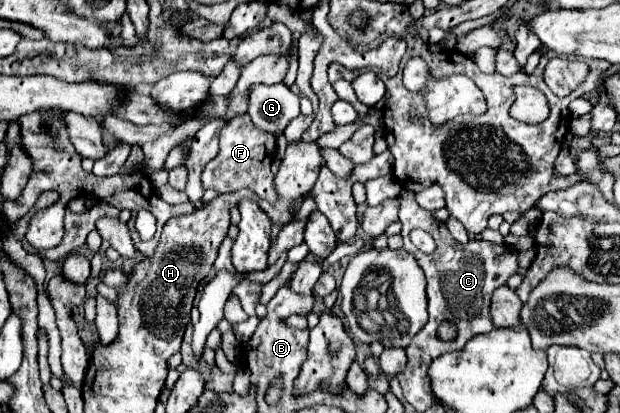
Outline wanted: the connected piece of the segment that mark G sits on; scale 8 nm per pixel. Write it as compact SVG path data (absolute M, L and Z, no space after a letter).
M282 82L276 86L256 86L250 90L248 112L256 128L278 134L300 114L300 100Z

